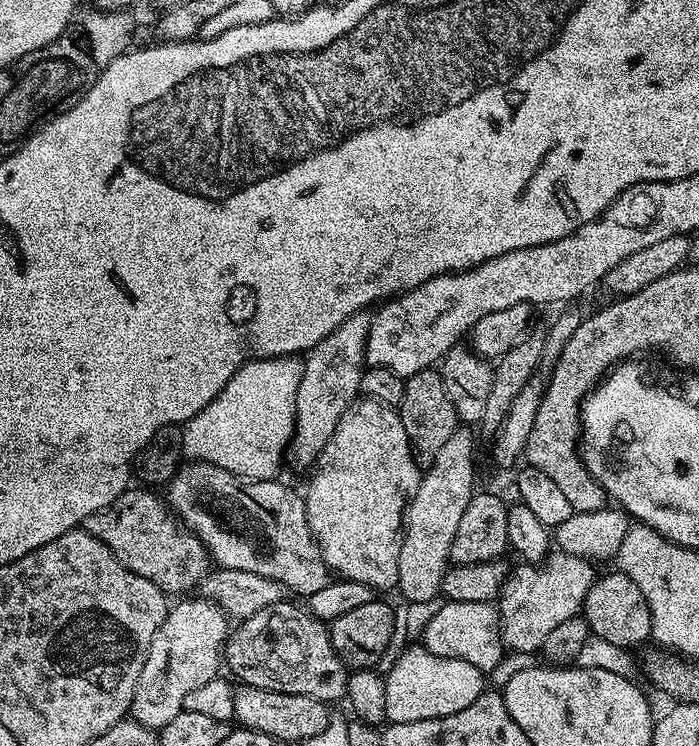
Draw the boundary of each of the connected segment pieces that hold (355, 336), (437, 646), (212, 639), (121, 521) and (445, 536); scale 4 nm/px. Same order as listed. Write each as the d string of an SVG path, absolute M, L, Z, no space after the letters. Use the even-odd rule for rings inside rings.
M367 311L356 312L346 318L338 330L326 334L326 338L322 338L322 342L318 342L318 346L303 357L302 382L298 382L296 395L296 425L286 453L287 467L311 469L326 442L330 442L330 434L334 434L334 426L342 414L346 414L348 407L356 403L366 367L364 355L371 324L372 316Z
M444 602L438 614L425 626L422 644L430 654L459 658L470 662L470 666L478 666L480 672L491 674L506 653L497 605L492 602Z
M184 598L181 604L173 603L168 609L134 690L130 709L131 719L142 726L159 730L184 711L186 694L205 682L217 679L219 668L222 668L222 657L226 641L230 635L230 620L224 611L211 600Z
M144 486L129 487L117 500L110 502L110 506L90 514L90 518L84 520L82 527L84 531L106 545L114 554L114 558L122 562L122 566L126 566L126 570L154 582L154 586L158 586L165 594L191 593L188 591L191 588L193 591L210 571L208 551L204 548L203 542L172 515L167 503L161 497L159 500L152 492L155 491Z
M468 426L457 427L454 434L438 450L438 454L431 457L432 466L420 477L418 490L411 493L406 523L404 526L404 538L400 541L400 553L398 554L398 578L396 588L405 596L408 604L416 602L429 602L441 595L440 587L442 578L448 573L450 561L450 542L454 542L454 534L458 531L458 521L462 519L462 513L466 506L470 506L474 495L472 488L472 432Z

